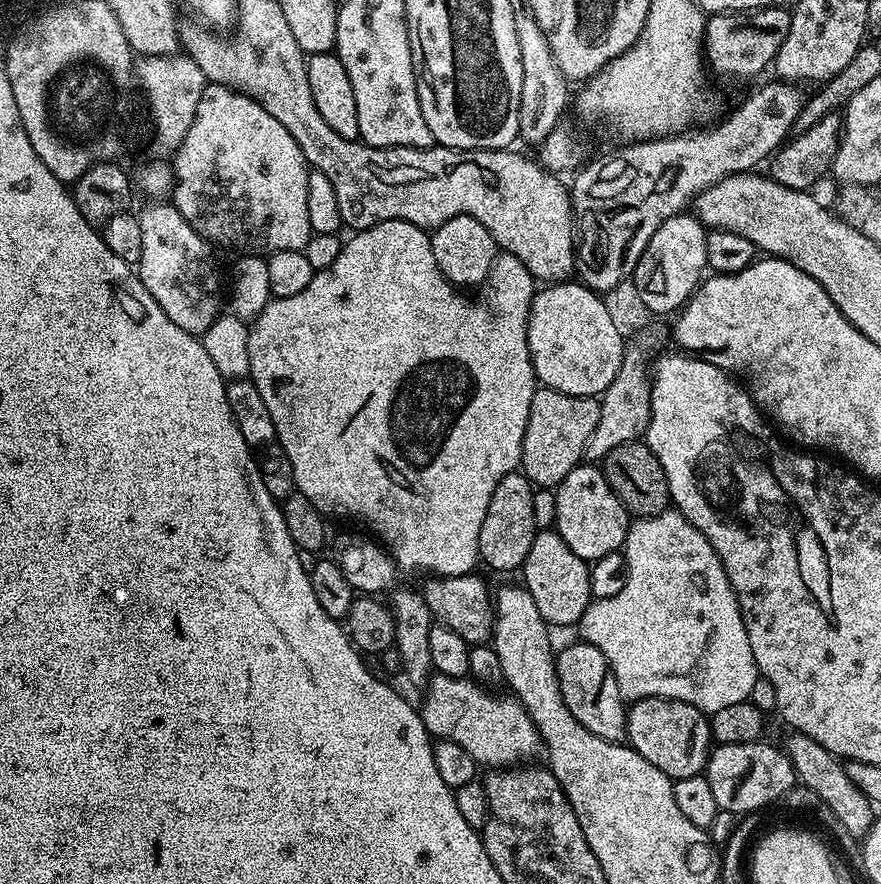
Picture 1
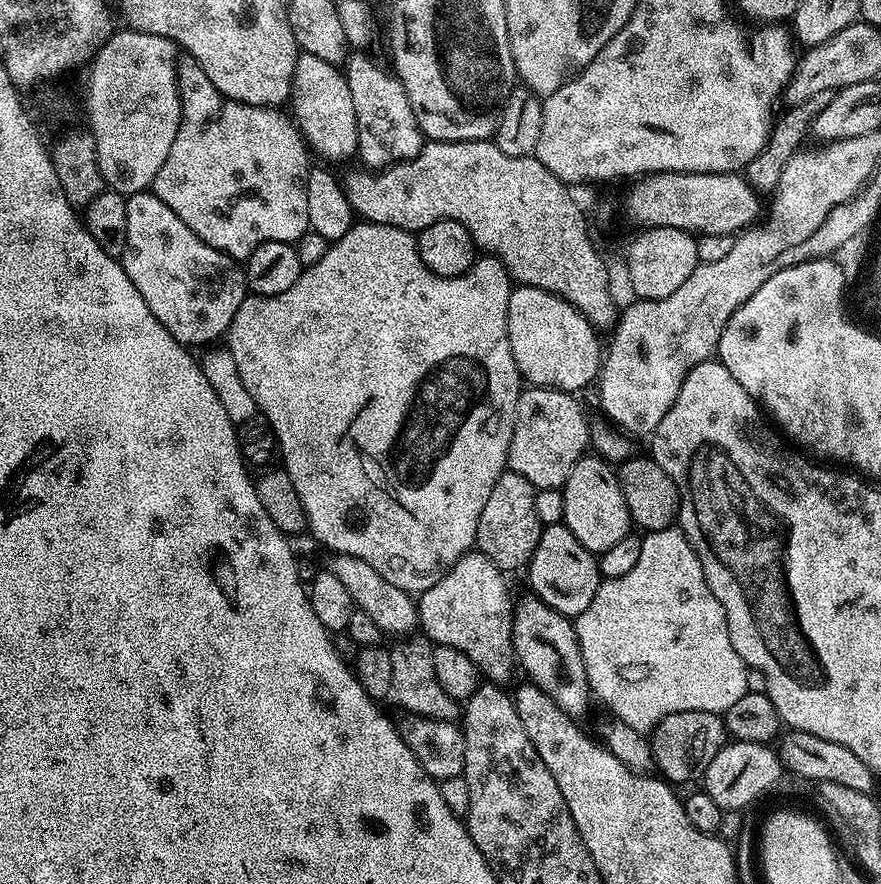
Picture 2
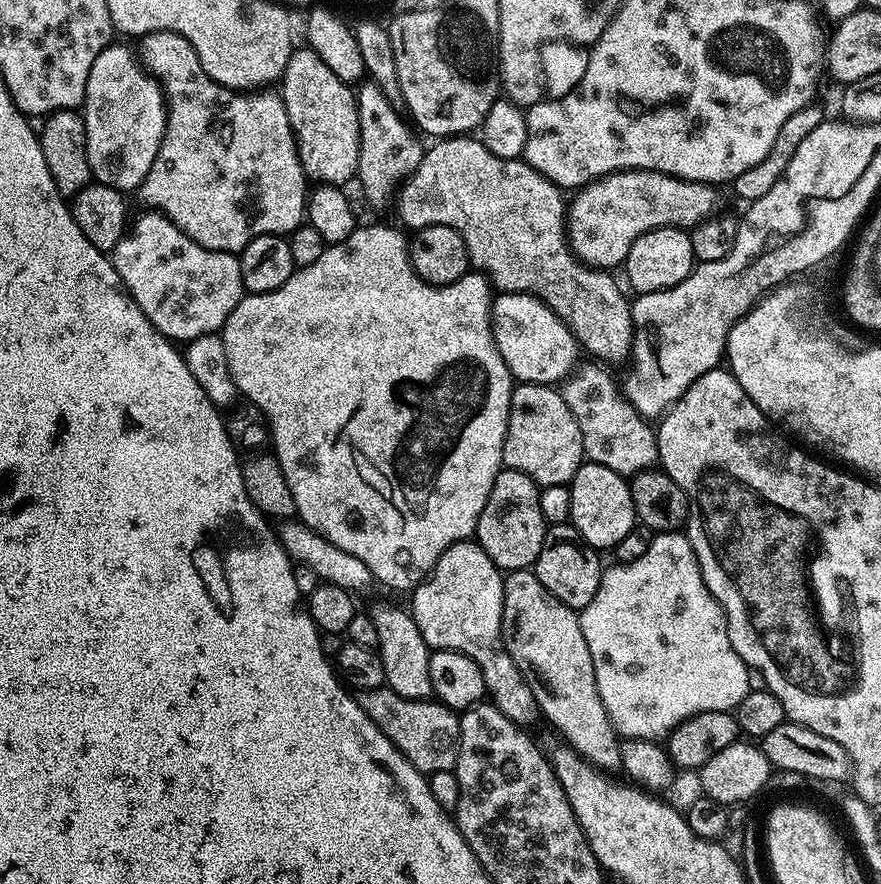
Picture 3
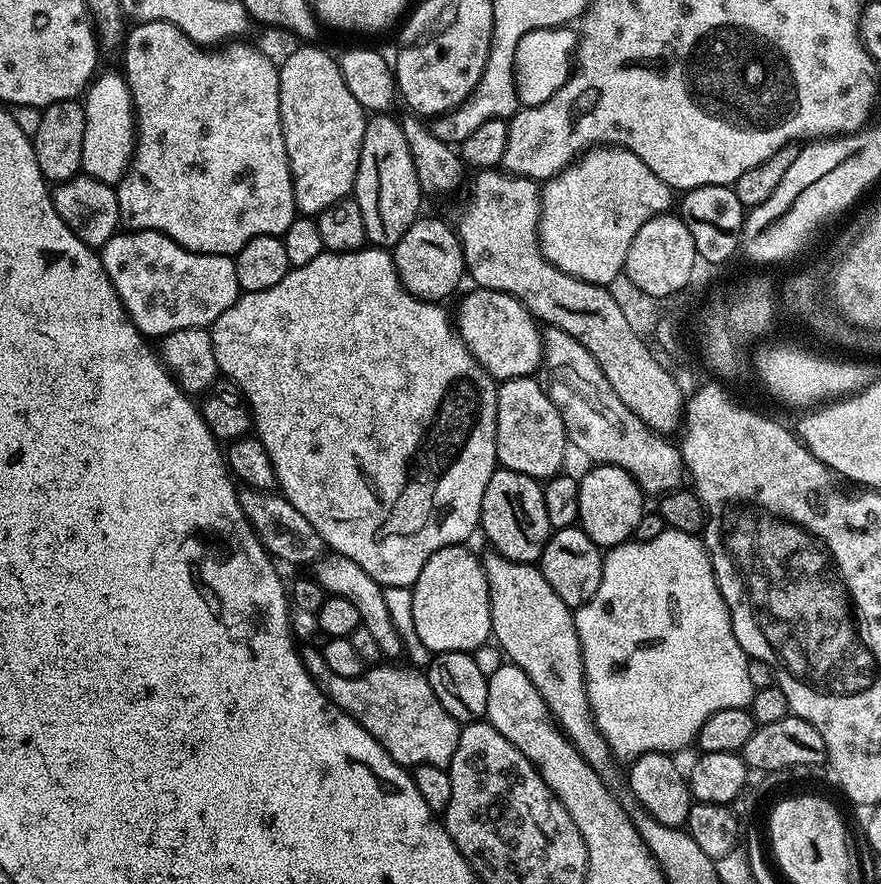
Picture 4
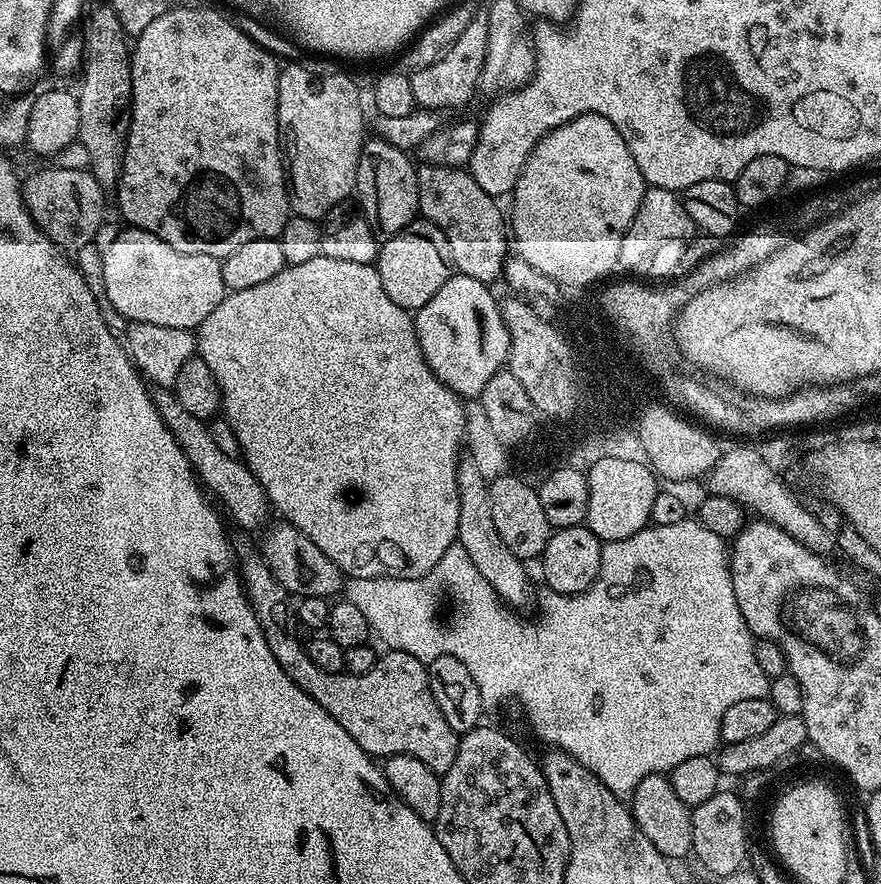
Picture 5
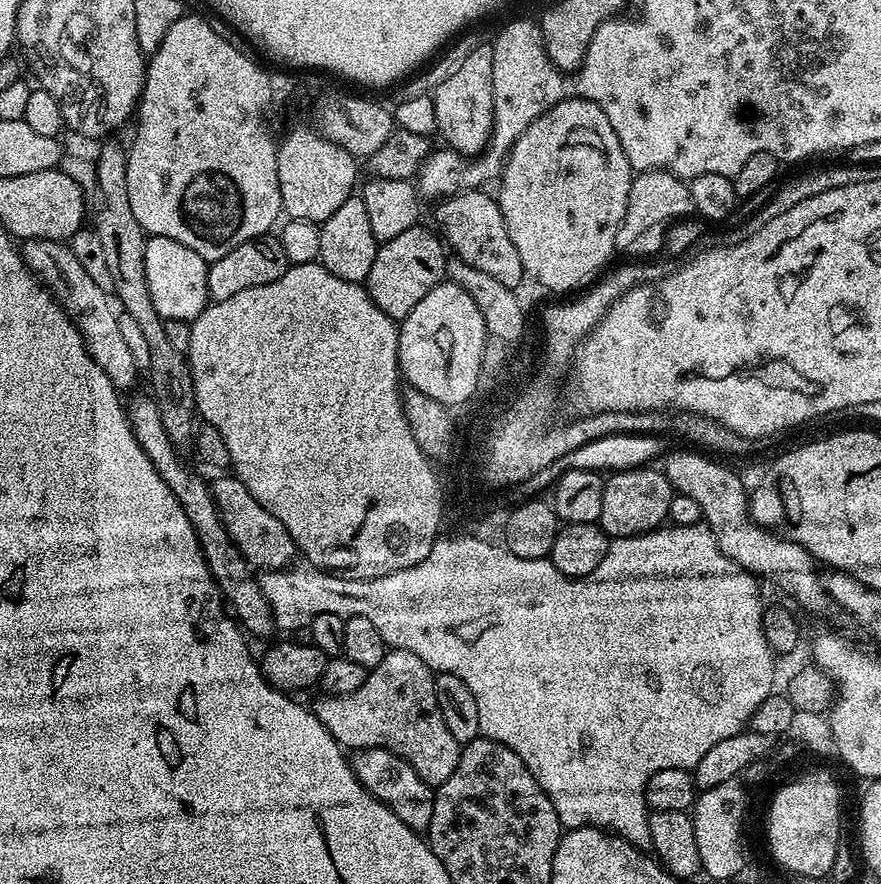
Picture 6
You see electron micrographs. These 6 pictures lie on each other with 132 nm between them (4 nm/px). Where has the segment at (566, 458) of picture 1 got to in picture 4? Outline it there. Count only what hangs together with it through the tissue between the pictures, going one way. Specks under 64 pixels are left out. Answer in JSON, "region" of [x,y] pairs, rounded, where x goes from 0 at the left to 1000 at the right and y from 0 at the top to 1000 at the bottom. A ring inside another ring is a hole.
{"region":[[[589,425],[573,430],[563,441],[563,519],[566,528],[578,529],[588,536],[610,541],[632,537],[640,525],[640,507],[646,506],[640,479],[629,459],[625,447],[604,425]]]}

